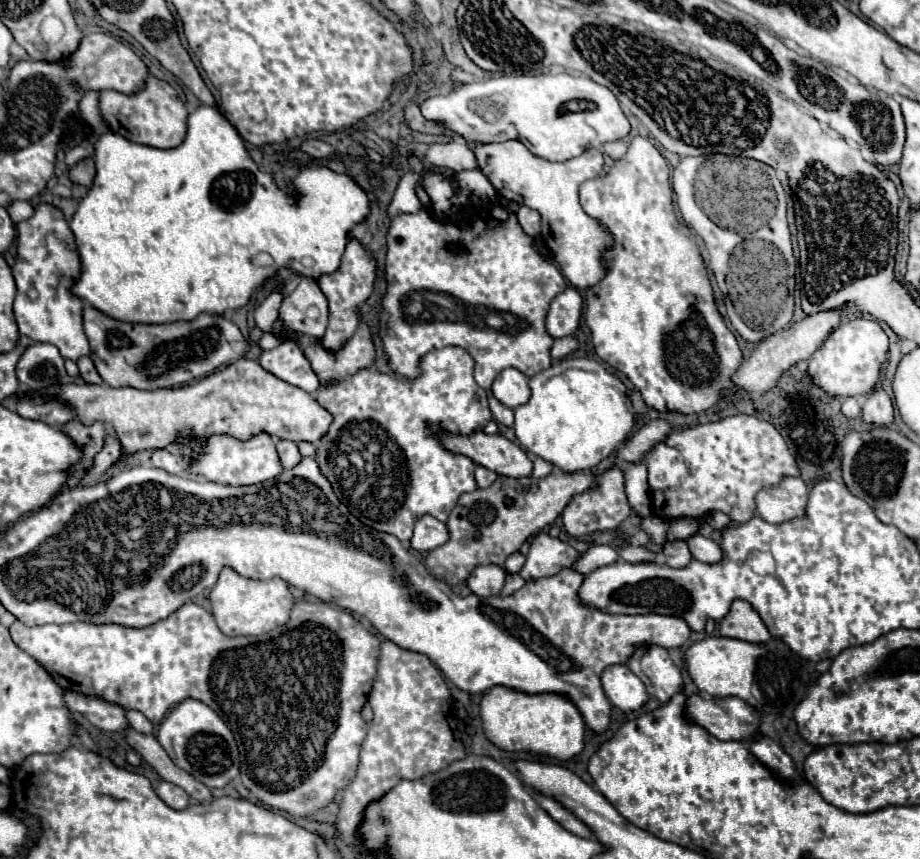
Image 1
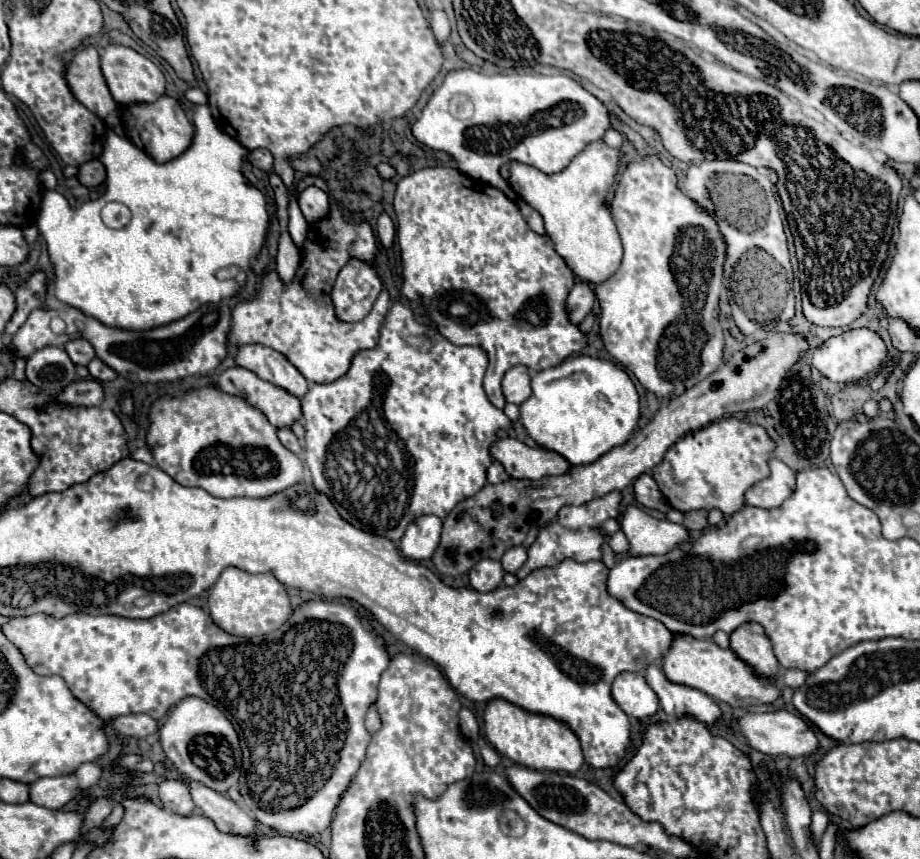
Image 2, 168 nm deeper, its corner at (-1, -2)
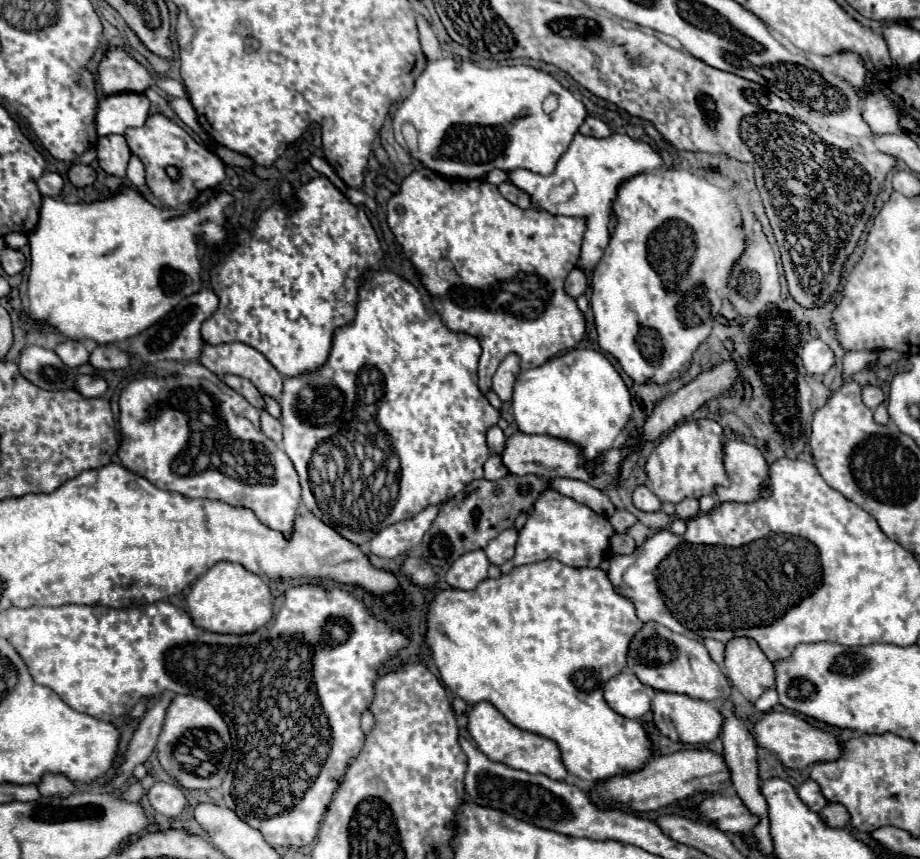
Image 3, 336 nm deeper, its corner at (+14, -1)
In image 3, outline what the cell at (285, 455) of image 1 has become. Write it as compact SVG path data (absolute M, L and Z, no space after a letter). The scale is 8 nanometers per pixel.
M262 411L260 423L262 423L262 433L268 439L272 439L274 443L280 443L282 441L282 423L278 419L274 419L268 411Z

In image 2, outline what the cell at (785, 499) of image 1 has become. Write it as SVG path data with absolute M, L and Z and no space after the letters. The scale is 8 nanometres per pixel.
M769 458L769 468L771 468L769 478L757 482L745 492L745 502L749 506L777 508L793 494L795 472L777 458Z

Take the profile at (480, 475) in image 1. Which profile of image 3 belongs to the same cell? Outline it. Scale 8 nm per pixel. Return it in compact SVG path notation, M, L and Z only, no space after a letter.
M490 455L488 461L484 463L484 479L496 481L500 477L504 477L508 473L508 469L504 469L504 463L500 461L498 455Z

